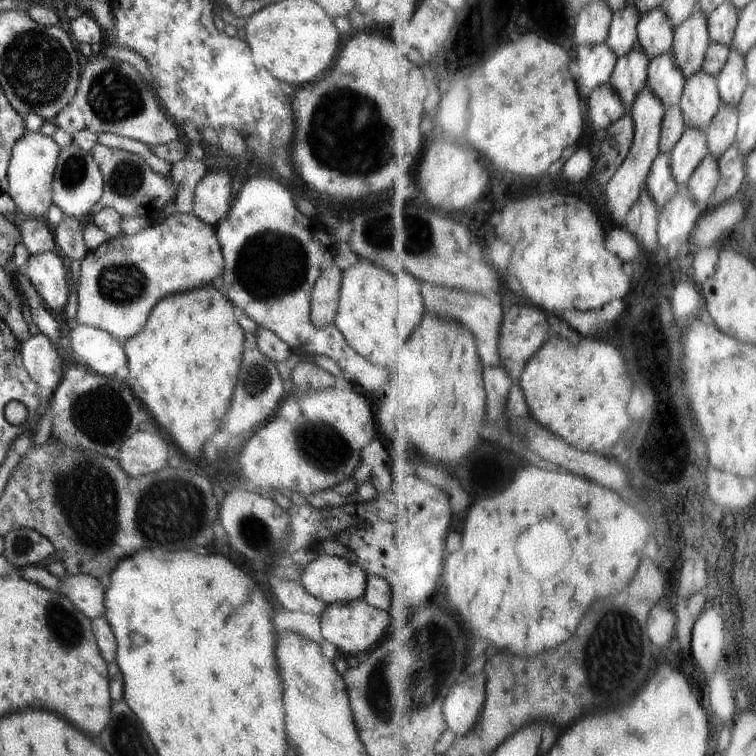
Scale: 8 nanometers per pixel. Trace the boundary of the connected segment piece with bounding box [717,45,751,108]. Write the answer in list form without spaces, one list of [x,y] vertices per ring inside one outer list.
[[[731,46],[730,54],[725,70],[717,78],[719,81],[719,90],[723,101],[739,108],[744,99],[746,90],[750,86],[747,58],[736,46]]]

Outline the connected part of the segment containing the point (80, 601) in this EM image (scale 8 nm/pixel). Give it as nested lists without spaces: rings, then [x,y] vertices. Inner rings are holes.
[[[68,575],[62,578],[55,589],[90,620],[104,615],[105,586],[90,575]]]

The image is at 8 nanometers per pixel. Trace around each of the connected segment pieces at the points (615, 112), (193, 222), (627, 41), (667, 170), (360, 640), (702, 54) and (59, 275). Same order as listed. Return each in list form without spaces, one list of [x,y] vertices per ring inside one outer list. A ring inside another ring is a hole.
[[[611,82],[594,90],[588,100],[592,104],[591,122],[597,131],[608,131],[628,113],[626,102]]]
[[[193,212],[163,216],[134,236],[118,235],[101,244],[94,252],[87,251],[81,262],[77,286],[76,322],[99,328],[116,340],[130,340],[144,328],[148,312],[168,294],[198,290],[202,286],[219,284],[223,272],[223,256],[215,227],[204,224]]]
[[[636,5],[613,13],[609,45],[619,58],[626,54],[632,54],[634,50],[643,49],[638,30],[641,15]]]
[[[661,153],[653,165],[647,186],[660,208],[666,208],[678,193],[679,184],[673,170],[673,154]]]
[[[363,597],[351,603],[327,605],[319,619],[322,636],[332,642],[338,648],[339,654],[351,662],[380,643],[394,620],[390,613],[374,608]]]
[[[702,3],[696,6],[696,12],[675,30],[674,54],[677,64],[687,80],[704,69],[706,56],[712,44],[709,29],[709,16],[704,14]]]
[[[42,252],[30,255],[22,272],[50,312],[53,310],[60,313],[65,310],[69,285],[64,264],[58,253]]]

